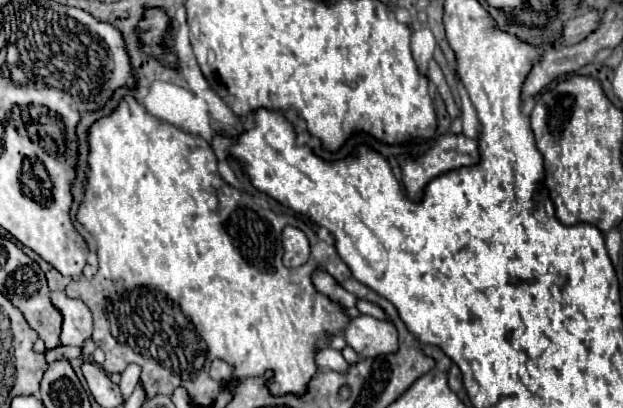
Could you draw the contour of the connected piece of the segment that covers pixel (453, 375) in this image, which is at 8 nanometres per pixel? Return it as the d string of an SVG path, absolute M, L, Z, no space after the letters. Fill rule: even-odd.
M452 364L450 370L448 370L448 386L454 392L458 392L462 388L462 374L460 374L460 368L456 364Z

